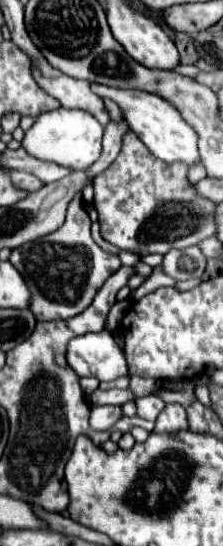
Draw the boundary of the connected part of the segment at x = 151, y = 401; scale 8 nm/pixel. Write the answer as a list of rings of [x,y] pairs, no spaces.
[[[155,395],[139,397],[139,399],[135,399],[135,405],[137,405],[137,415],[143,419],[149,419],[149,421],[155,421],[157,413],[161,413],[161,409],[165,407],[165,403]]]

